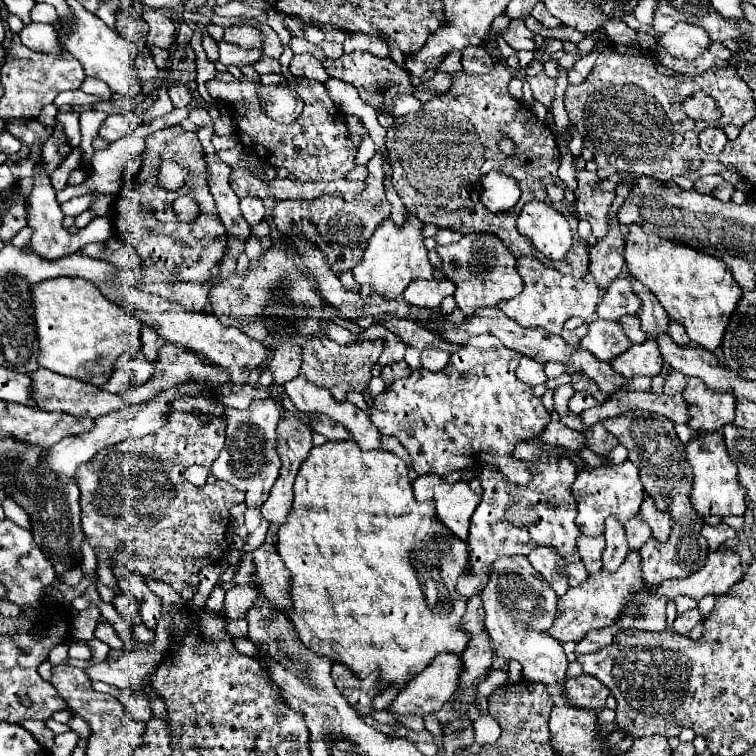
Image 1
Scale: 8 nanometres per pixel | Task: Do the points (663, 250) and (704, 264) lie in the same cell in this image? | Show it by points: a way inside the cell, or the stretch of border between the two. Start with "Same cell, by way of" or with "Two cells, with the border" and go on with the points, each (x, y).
Same cell, by way of (682, 260)

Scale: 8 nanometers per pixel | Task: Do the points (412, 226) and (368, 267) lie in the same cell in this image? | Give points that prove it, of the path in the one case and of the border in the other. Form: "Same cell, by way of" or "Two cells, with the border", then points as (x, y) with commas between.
Same cell, by way of (388, 248)

